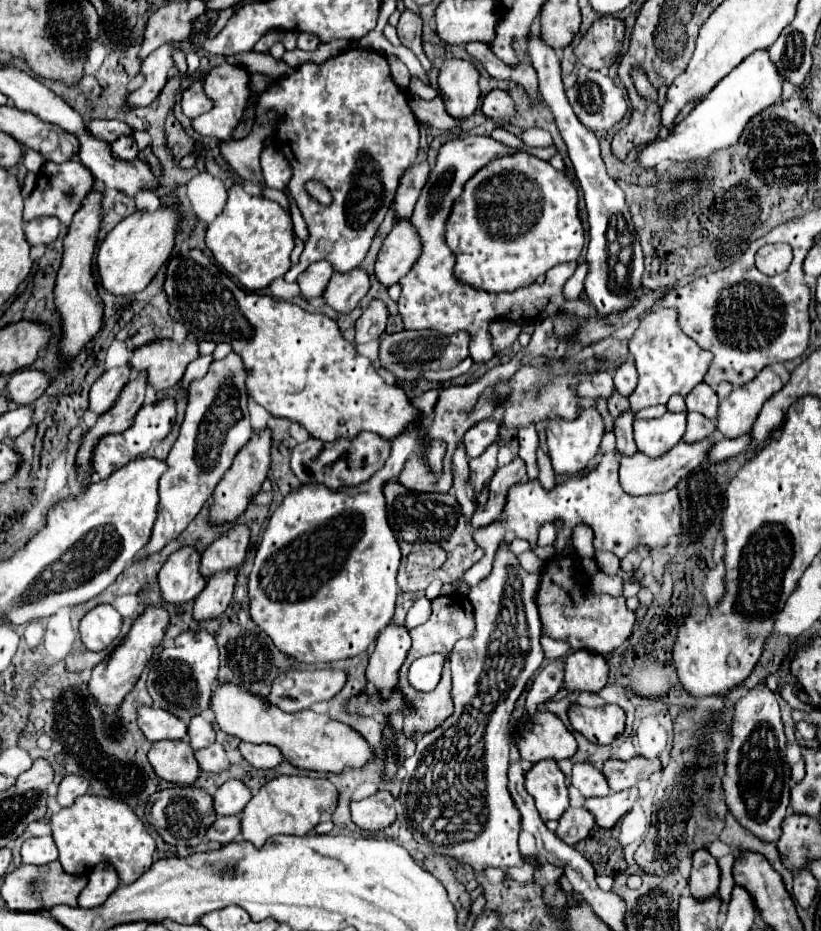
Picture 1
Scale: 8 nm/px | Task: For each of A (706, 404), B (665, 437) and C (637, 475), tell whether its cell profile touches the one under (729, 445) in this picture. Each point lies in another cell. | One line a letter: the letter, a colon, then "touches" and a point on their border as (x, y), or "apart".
A: apart
B: apart
C: touches (709, 451)

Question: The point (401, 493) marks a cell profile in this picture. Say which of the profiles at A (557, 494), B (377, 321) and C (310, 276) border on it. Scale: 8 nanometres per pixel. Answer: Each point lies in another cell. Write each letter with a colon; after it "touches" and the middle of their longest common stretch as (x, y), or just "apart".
A: touches (479, 559)
B: apart
C: apart

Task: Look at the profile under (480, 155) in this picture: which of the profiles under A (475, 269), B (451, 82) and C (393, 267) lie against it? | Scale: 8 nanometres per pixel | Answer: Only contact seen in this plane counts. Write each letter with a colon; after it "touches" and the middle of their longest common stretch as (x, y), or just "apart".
A: touches (474, 174)
B: apart
C: touches (412, 222)

